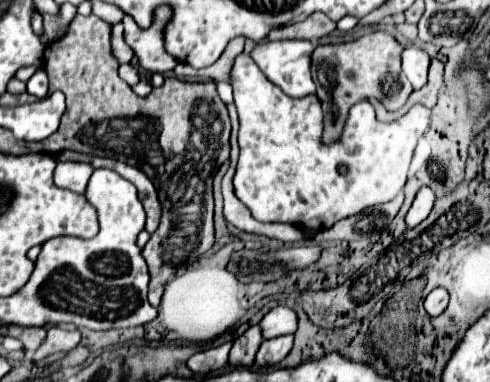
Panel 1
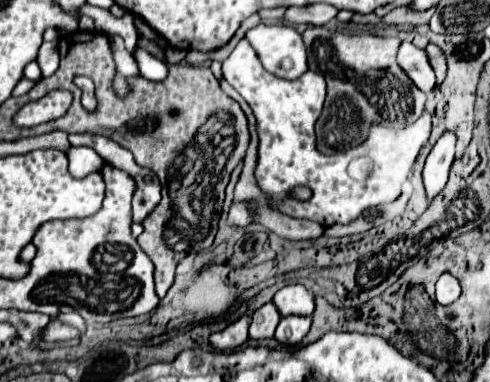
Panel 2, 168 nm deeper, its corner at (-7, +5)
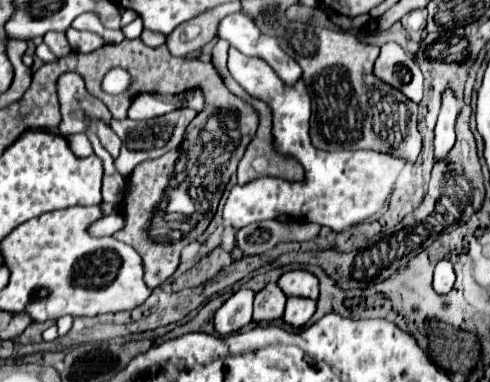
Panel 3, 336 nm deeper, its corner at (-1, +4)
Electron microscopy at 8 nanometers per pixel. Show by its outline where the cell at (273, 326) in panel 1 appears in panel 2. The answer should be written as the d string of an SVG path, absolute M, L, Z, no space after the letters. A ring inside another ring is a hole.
M299 284L293 286L285 286L281 288L275 296L273 302L281 314L281 318L285 318L285 314L303 314L303 316L311 316L315 302L313 296Z

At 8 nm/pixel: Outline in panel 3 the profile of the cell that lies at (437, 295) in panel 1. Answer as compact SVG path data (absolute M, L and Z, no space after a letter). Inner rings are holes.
M441 259L435 267L435 277L433 277L433 287L439 295L445 295L451 291L455 283L455 271L453 271L453 265L449 259Z

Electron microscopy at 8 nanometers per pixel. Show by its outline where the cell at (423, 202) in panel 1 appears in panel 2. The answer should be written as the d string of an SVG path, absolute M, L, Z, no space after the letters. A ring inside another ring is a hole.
M445 132L443 138L433 146L431 154L427 156L425 170L423 170L423 184L425 184L425 196L429 202L433 202L443 186L447 184L449 168L455 158L455 134Z

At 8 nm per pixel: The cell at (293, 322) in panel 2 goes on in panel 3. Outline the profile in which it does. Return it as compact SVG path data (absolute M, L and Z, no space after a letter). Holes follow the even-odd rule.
M301 297L287 299L283 319L293 327L303 327L315 313L315 305L317 305L317 299L301 299Z

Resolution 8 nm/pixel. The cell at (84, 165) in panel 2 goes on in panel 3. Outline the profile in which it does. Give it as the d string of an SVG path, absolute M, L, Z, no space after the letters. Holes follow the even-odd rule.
M85 133L69 135L67 139L69 139L69 145L71 145L71 149L73 149L73 153L75 153L77 157L87 157L87 155L91 155L91 153L93 153L91 143L89 143L89 139L87 139L87 135L85 135Z

